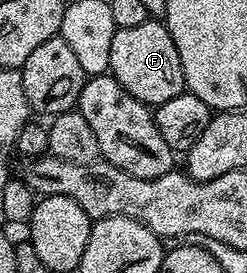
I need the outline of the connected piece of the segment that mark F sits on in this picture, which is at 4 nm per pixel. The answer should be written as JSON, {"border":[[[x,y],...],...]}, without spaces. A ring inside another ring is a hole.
{"border":[[[152,17],[134,29],[116,28],[114,41],[110,41],[108,71],[130,97],[149,105],[170,101],[170,97],[178,97],[186,91],[178,45],[174,45],[167,26]]]}

